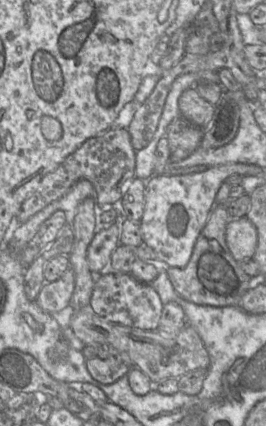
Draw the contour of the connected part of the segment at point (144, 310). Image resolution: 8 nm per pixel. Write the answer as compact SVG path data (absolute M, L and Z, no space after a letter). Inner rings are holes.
M108 270L96 275L90 305L96 314L109 322L142 330L157 329L164 306L150 283L137 280L131 273L114 273Z

